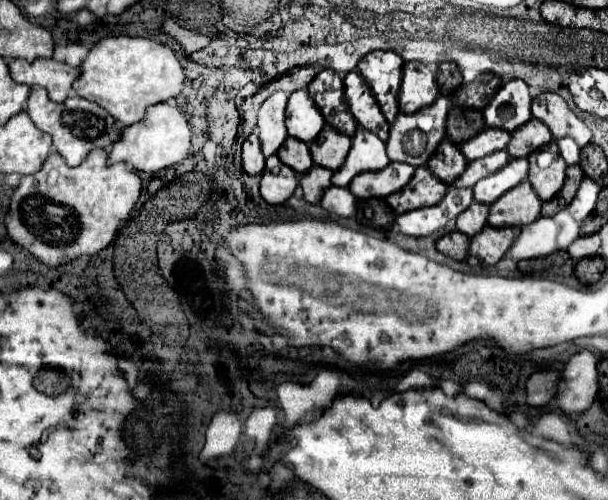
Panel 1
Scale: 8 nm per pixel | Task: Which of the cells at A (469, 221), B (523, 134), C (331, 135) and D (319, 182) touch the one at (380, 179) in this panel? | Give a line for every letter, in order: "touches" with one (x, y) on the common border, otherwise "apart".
A: apart
B: apart
C: apart
D: apart

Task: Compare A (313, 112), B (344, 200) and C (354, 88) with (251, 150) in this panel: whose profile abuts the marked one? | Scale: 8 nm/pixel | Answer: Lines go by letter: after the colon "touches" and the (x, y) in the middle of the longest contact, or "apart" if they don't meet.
A: apart
B: apart
C: apart

